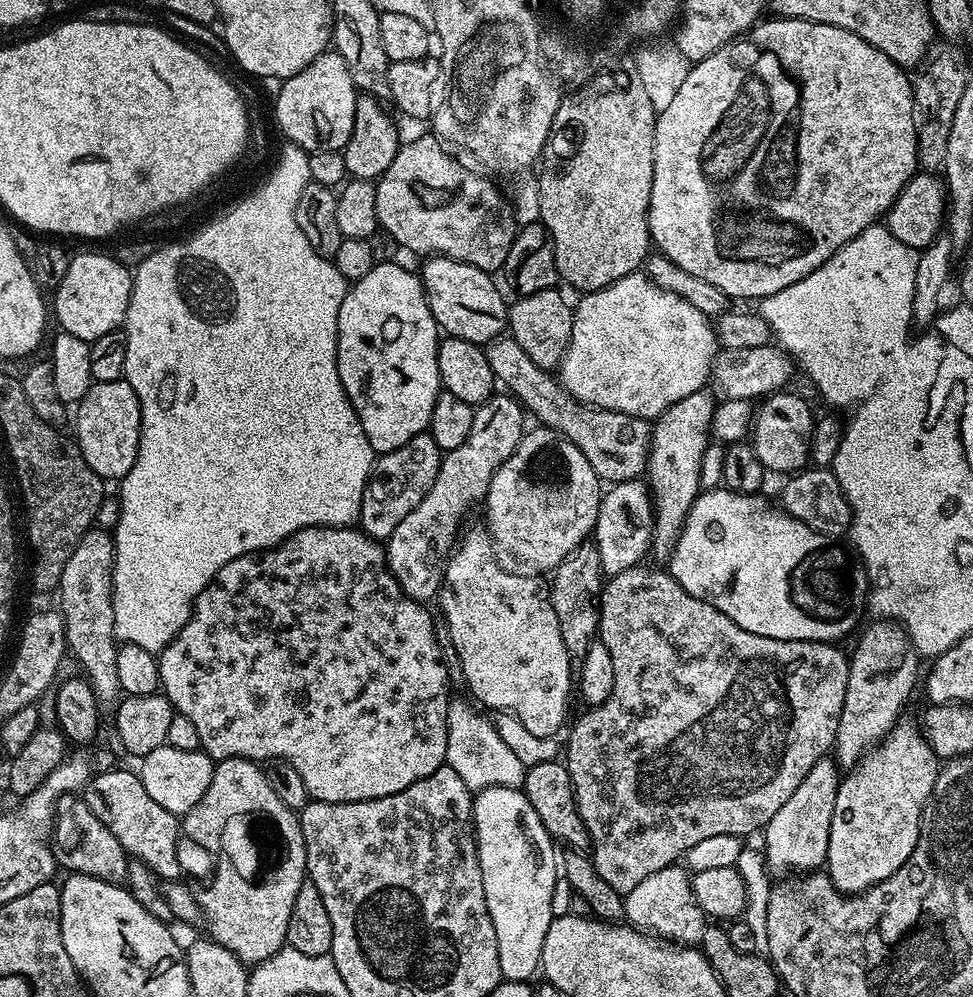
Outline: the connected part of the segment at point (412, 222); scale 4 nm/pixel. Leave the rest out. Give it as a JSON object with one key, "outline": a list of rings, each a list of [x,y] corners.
{"outline":[[[427,135],[420,136],[409,144],[408,141],[401,143],[394,162],[390,162],[380,179],[375,181],[377,225],[389,232],[401,249],[449,256],[458,262],[478,266],[478,270],[483,272],[499,273],[510,254],[510,246],[518,231],[513,205],[507,199],[504,201],[503,194],[491,184],[493,181],[487,175],[463,176],[456,172],[452,176],[449,149],[435,135]]]}

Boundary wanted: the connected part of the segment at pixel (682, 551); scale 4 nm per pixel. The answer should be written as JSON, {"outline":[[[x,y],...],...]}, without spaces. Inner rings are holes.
{"outline":[[[725,486],[701,491],[696,501],[690,506],[689,513],[685,516],[680,537],[678,537],[676,547],[673,549],[666,564],[667,571],[672,573],[672,577],[682,586],[682,590],[694,594],[694,598],[702,598],[706,602],[710,602],[710,606],[722,610],[722,614],[726,614],[726,618],[738,622],[738,626],[742,626],[742,630],[750,630],[750,634],[762,634],[766,638],[778,638],[779,640],[840,642],[840,639],[847,632],[854,631],[853,633],[855,633],[857,631],[856,623],[863,616],[866,616],[868,606],[868,575],[864,565],[847,547],[844,549],[840,542],[837,542],[833,537],[824,536],[818,530],[804,525],[798,518],[785,512],[782,507],[776,504],[775,506],[767,504],[766,501],[758,499],[760,498],[757,498],[755,495],[732,492],[731,489]]]}

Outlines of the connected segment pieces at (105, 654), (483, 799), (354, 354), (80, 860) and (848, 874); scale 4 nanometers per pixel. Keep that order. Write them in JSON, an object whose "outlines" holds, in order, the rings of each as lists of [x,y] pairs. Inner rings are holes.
{"outlines":[[[[100,526],[89,527],[87,534],[76,541],[74,554],[62,570],[58,595],[58,610],[64,616],[64,633],[68,639],[67,651],[80,663],[83,675],[94,690],[101,705],[115,705],[121,699],[116,649],[118,641],[114,630],[114,606],[112,605],[112,567],[116,561],[114,536],[103,532]]],[[[484,788],[475,793],[472,801],[472,823],[476,829],[476,853],[482,870],[482,890],[486,890],[486,910],[490,914],[490,922],[494,922],[494,934],[498,938],[498,962],[500,963],[500,974],[504,980],[531,981],[532,975],[537,975],[540,968],[540,955],[542,954],[542,942],[546,942],[546,930],[550,930],[550,922],[553,914],[550,910],[550,898],[554,894],[554,886],[558,879],[558,851],[552,836],[542,826],[542,818],[538,818],[538,810],[530,806],[530,798],[520,788]]],[[[377,262],[372,265],[370,274],[366,278],[355,281],[349,287],[346,298],[342,298],[342,310],[338,310],[338,338],[336,339],[336,361],[338,362],[338,378],[342,378],[342,386],[358,414],[358,422],[362,422],[362,430],[366,430],[366,442],[370,442],[373,453],[398,450],[398,446],[406,446],[410,438],[414,438],[420,432],[429,431],[428,423],[434,414],[434,402],[440,396],[442,385],[440,371],[438,370],[438,346],[442,339],[442,333],[436,327],[436,319],[428,305],[428,299],[424,293],[424,283],[415,271],[403,268],[400,262]]],[[[69,794],[56,803],[50,843],[57,865],[63,871],[65,868],[65,873],[127,885],[130,859],[128,853],[124,851],[122,842],[118,842],[118,838],[114,838],[114,834],[110,834],[110,830],[106,830],[102,822],[98,822],[94,810],[90,810],[88,803],[79,795]]],[[[896,725],[884,735],[883,740],[841,779],[834,798],[834,818],[830,818],[830,846],[826,874],[841,894],[855,894],[873,888],[878,882],[890,878],[910,858],[920,837],[920,819],[928,805],[934,782],[942,767],[940,757],[928,745],[921,725]]]]}

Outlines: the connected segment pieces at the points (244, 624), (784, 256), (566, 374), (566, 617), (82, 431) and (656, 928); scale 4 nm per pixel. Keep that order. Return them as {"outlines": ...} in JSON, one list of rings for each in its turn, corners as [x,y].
{"outlines":[[[[345,526],[343,528],[303,528],[298,530],[290,538],[282,541],[277,548],[267,548],[261,552],[251,552],[242,558],[234,558],[234,562],[226,562],[222,570],[216,572],[215,578],[209,582],[198,594],[192,605],[192,616],[182,626],[182,630],[174,639],[168,643],[158,653],[160,661],[160,686],[162,694],[179,715],[190,718],[194,722],[194,727],[198,729],[200,748],[214,762],[225,760],[226,758],[246,758],[257,762],[267,762],[270,760],[285,760],[302,774],[302,782],[306,782],[306,790],[309,797],[322,802],[362,802],[363,800],[373,800],[374,798],[386,798],[386,794],[398,794],[398,790],[406,790],[406,786],[414,786],[422,778],[434,774],[444,763],[446,754],[446,718],[448,717],[448,668],[444,665],[444,652],[440,649],[440,640],[436,637],[436,628],[432,625],[432,616],[427,612],[425,605],[418,600],[411,600],[410,597],[398,586],[398,582],[392,577],[392,571],[388,568],[388,557],[381,541],[372,540],[365,532],[360,531],[356,526]]],[[[768,18],[757,23],[755,28],[731,40],[714,54],[695,61],[670,106],[658,112],[654,134],[654,182],[650,186],[648,203],[651,243],[682,270],[716,286],[736,302],[759,302],[770,294],[778,294],[778,290],[786,290],[786,286],[794,286],[794,282],[818,270],[818,266],[825,264],[839,248],[846,246],[846,242],[873,227],[879,221],[876,219],[887,213],[906,182],[916,175],[918,142],[914,130],[912,86],[913,81],[905,69],[850,30],[799,18]]],[[[645,274],[622,277],[597,292],[584,294],[574,304],[573,330],[558,367],[558,383],[574,399],[594,408],[637,416],[649,422],[668,407],[709,383],[712,360],[718,351],[713,321],[685,298],[656,285]]],[[[595,542],[579,544],[563,562],[551,573],[550,599],[554,606],[554,614],[558,614],[558,622],[562,626],[562,640],[573,661],[579,662],[586,654],[588,647],[597,639],[600,626],[600,605],[597,593],[602,588],[602,569],[600,551]]],[[[126,379],[114,382],[93,383],[92,389],[75,405],[76,411],[76,433],[74,439],[80,447],[82,458],[86,458],[88,468],[94,470],[100,479],[105,482],[119,482],[124,475],[134,466],[134,458],[138,458],[138,442],[140,441],[140,423],[142,414],[138,406],[138,394],[134,394],[134,386]]],[[[680,866],[663,868],[638,882],[638,886],[624,896],[624,915],[631,927],[685,946],[699,945],[706,927],[704,912],[692,893],[692,876]]]]}

